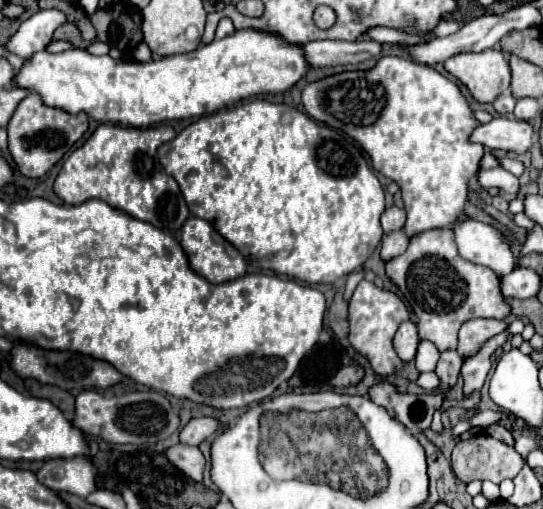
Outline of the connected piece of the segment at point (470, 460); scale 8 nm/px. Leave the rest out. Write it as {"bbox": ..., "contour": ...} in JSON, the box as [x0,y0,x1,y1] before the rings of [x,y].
{"bbox":[452,434,524,484],"contour":[[[488,434],[460,440],[452,452],[452,470],[462,482],[492,480],[500,484],[504,478],[514,478],[522,466],[524,460],[512,446]]]}

